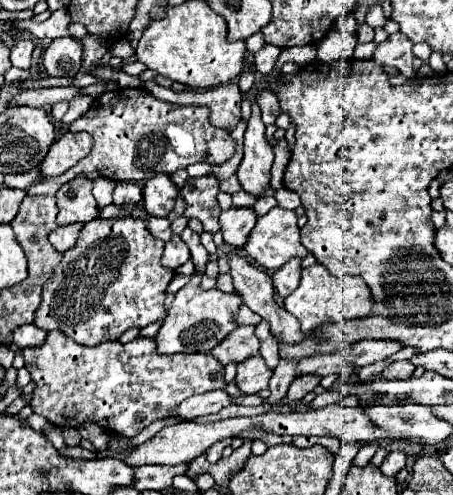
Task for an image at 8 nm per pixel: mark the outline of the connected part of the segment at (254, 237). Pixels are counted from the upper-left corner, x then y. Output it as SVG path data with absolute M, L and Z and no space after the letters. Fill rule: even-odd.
M273 207L257 219L251 237L247 237L245 251L263 269L275 271L291 257L305 257L307 249L299 241L299 225L295 211Z

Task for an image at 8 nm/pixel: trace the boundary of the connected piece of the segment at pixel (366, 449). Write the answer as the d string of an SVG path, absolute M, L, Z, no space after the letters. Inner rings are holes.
M363 445L353 459L353 465L367 465L375 455L375 451L377 451L377 445Z

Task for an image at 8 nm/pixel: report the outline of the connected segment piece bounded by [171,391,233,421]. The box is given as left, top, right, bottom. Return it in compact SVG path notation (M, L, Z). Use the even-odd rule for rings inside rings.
M211 391L211 393L203 393L199 397L189 397L177 409L173 409L171 415L191 421L193 417L219 413L223 407L229 407L229 405L233 405L233 401L227 391Z

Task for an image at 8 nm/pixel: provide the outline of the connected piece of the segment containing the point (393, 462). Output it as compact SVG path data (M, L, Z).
M391 451L385 461L381 463L381 471L383 475L387 477L393 477L397 471L401 471L405 467L405 461L407 461L407 455L403 451Z

